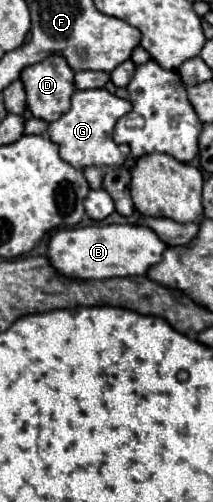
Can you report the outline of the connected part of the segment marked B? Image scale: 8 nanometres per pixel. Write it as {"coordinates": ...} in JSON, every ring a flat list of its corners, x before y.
{"coordinates":[[90,225,58,229,48,241,48,259,56,273,72,279,110,279,146,275,162,259,166,245,148,227,140,225]]}

